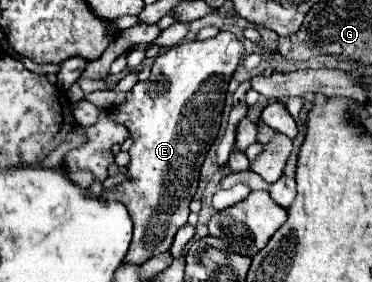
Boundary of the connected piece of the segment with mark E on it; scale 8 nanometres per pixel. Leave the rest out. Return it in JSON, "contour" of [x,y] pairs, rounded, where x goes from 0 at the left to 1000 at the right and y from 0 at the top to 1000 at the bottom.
{"contour":[[[599,103],[578,131],[551,138],[551,145],[481,152],[438,181],[417,209],[401,287],[368,294],[341,337],[341,358],[298,387],[298,415],[331,436],[358,479],[358,514],[347,528],[352,571],[341,592],[347,599],[341,642],[325,649],[315,677],[288,691],[288,706],[325,713],[358,777],[358,855],[336,911],[341,933],[395,926],[417,904],[454,890],[476,812],[503,791],[508,713],[524,699],[524,677],[530,677],[540,578],[567,507],[578,500],[589,443],[594,443],[594,394],[605,365],[610,301],[632,245],[653,216],[653,202],[659,202],[653,152],[621,110],[599,110]]]}

